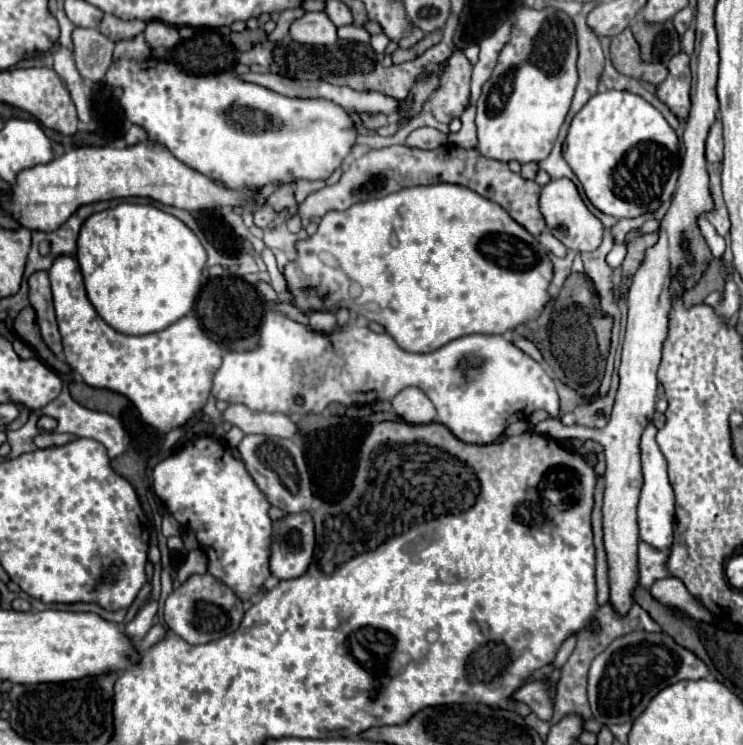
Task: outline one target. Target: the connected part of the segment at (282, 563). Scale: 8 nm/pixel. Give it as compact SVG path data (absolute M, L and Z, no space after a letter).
M289 514L275 520L271 572L279 580L301 576L313 556L313 520L311 514Z

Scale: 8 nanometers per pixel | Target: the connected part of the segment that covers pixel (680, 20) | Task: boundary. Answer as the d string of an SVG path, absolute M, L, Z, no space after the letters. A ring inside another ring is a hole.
M683 8L683 10L679 10L679 12L673 16L675 30L677 30L679 34L683 34L685 28L691 26L691 20L693 20L693 10L691 10L691 8Z

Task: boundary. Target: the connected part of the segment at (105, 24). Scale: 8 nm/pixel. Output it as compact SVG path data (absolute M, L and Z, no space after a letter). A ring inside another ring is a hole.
M105 14L105 20L101 20L101 28L99 32L103 36L107 36L109 40L113 42L119 42L119 40L129 40L137 34L141 34L145 30L145 22L143 20L121 20L113 14Z

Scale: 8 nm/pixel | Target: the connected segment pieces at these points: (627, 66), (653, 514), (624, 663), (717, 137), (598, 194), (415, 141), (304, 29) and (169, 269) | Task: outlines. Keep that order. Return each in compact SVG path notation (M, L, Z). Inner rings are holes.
M625 28L621 34L611 38L611 62L621 74L655 84L655 86L659 86L669 74L665 64L661 62L651 64L641 58L639 44L633 38L629 28Z
M653 424L645 426L641 434L641 468L643 468L643 488L639 496L639 538L649 542L655 548L669 548L673 540L673 520L675 520L675 500L673 500L673 488L669 484L667 472L665 472L665 458L661 456L661 450L655 442L657 428Z
M631 632L613 640L609 648L601 652L591 664L587 694L593 720L601 726L633 722L663 688L681 680L699 680L707 676L707 666L697 660L693 652L681 648L679 644L675 644L673 638L665 636L663 632Z
M717 120L711 126L709 138L707 138L707 150L705 150L707 162L719 162L723 160L723 136L721 136L721 120Z
M605 90L597 92L571 120L563 158L579 178L589 202L603 214L615 218L637 218L641 214L655 212L663 202L671 200L677 178L679 178L679 140L675 130L667 124L663 114L653 108L647 100L631 92ZM639 144L639 152L629 152Z
M417 128L409 134L407 146L415 146L415 148L425 148L425 150L431 150L431 148L439 148L441 144L447 144L447 134L435 130L435 128Z
M305 12L303 18L291 24L291 38L301 44L331 46L337 42L337 26L325 12Z
M123 202L85 220L77 240L77 262L85 280L89 300L95 306L97 314L115 330L139 336L159 332L193 310L207 254L199 238L175 216L151 204Z

